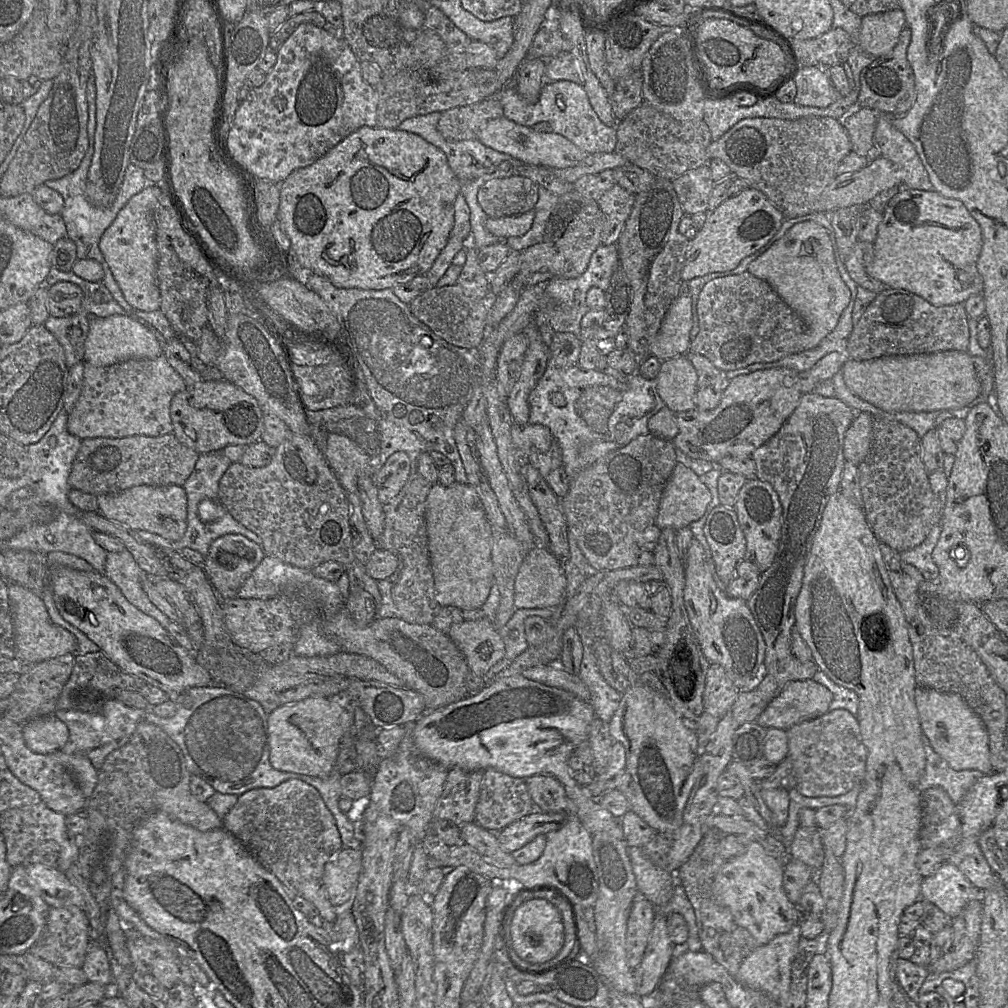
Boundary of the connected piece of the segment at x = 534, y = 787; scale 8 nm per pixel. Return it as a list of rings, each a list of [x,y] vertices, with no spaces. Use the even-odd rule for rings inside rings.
[[[534,775],[525,779],[535,808],[543,812],[567,812],[569,801],[563,785],[553,776]]]

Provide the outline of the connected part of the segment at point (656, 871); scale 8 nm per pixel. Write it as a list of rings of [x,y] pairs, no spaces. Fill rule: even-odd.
[[[640,847],[627,848],[632,870],[636,879],[637,889],[651,904],[655,906],[656,913],[667,917],[669,914],[680,914],[688,927],[688,939],[680,946],[675,946],[675,952],[692,951],[699,952],[702,950],[702,943],[698,936],[698,928],[693,906],[687,898],[683,887],[677,883],[675,874],[669,874],[655,866],[641,851]]]

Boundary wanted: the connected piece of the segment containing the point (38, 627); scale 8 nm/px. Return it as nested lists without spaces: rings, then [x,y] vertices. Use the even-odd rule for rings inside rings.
[[[9,584],[8,597],[14,628],[14,658],[38,663],[68,653],[75,653],[76,638],[72,633],[52,622],[41,595],[18,584]]]

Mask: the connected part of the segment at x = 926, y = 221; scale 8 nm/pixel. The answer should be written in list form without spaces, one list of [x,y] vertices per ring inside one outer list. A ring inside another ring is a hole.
[[[901,189],[883,212],[883,220],[873,245],[873,261],[868,273],[886,288],[905,289],[934,306],[964,303],[971,295],[982,293],[983,279],[977,270],[982,231],[960,200],[944,197],[935,190]]]

